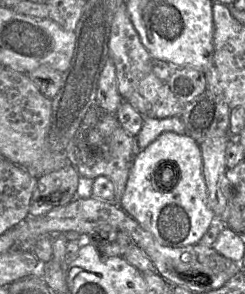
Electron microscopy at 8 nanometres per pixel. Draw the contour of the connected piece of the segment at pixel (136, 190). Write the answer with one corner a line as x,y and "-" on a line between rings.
162,133
136,156
118,205
163,246
197,244
216,221
207,203
199,144
186,134

